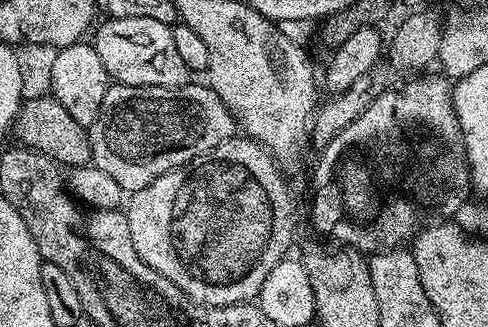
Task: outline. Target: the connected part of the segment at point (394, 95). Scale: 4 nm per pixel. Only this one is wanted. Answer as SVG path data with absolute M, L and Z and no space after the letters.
M431 74L428 78L419 78L423 76L415 76L412 82L407 82L404 84L400 90L391 90L391 88L384 89L382 94L378 94L372 102L365 108L365 112L361 114L361 116L357 116L357 120L353 120L353 124L349 124L345 128L341 128L341 132L337 132L333 136L333 140L329 140L326 144L322 147L323 155L319 158L319 163L315 166L315 199L311 202L311 222L315 225L315 230L319 234L324 234L327 238L332 238L332 243L338 244L340 247L343 248L350 248L353 250L359 251L360 254L364 256L370 256L372 254L377 254L381 250L394 250L396 248L402 247L404 244L410 243L412 239L414 239L415 235L422 232L423 227L434 223L436 220L447 220L450 219L452 216L451 214L455 214L458 212L459 209L463 206L463 201L467 198L467 190L468 194L469 191L472 189L471 184L471 167L467 164L467 159L465 157L465 147L463 145L463 133L461 132L461 128L459 127L459 121L457 120L457 116L455 115L455 109L453 108L453 104L451 103L451 91L453 89L452 83L448 81L446 77L440 76L438 78L437 75Z

